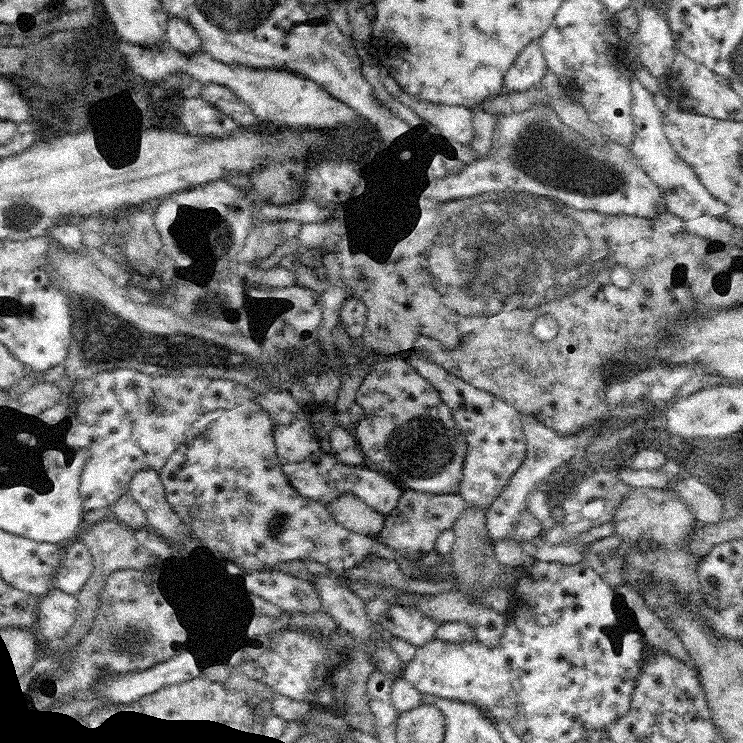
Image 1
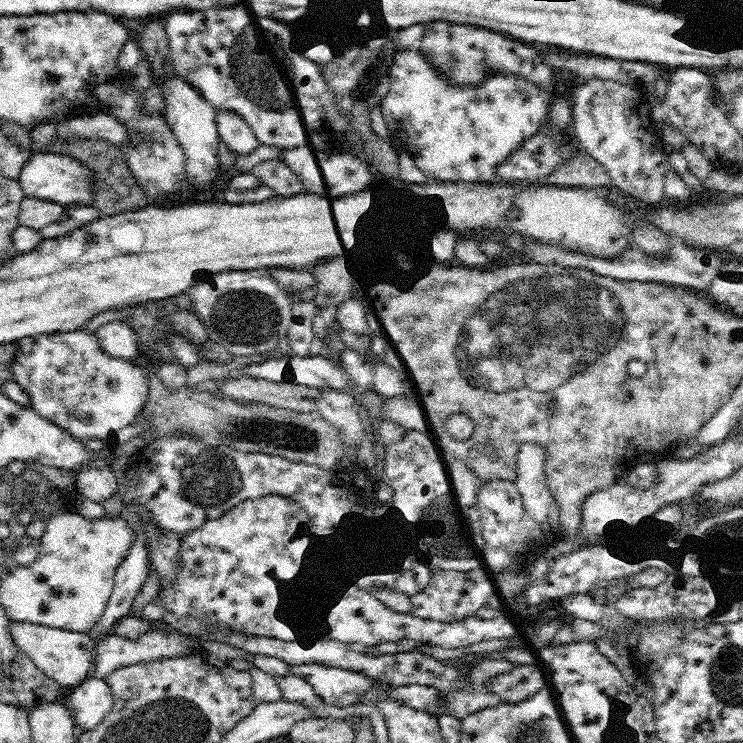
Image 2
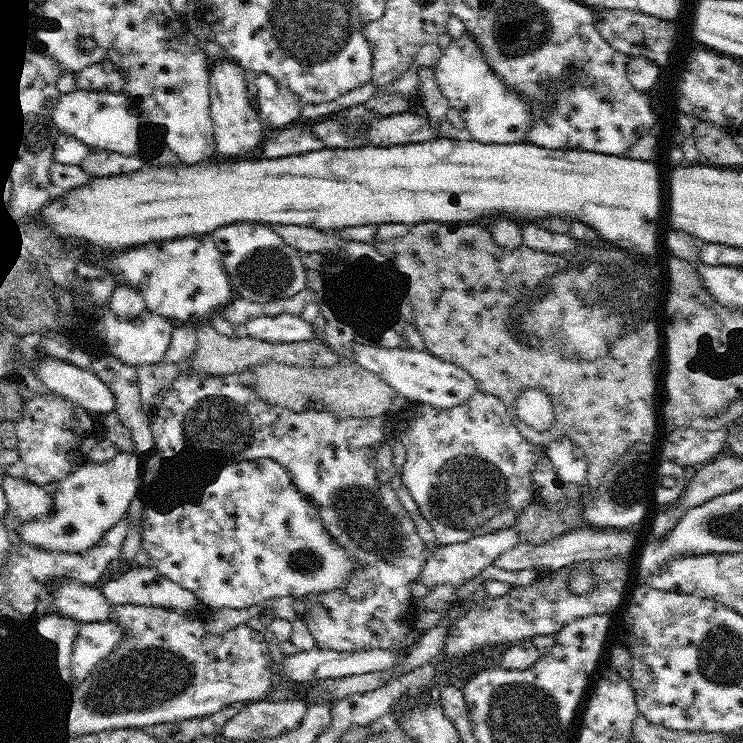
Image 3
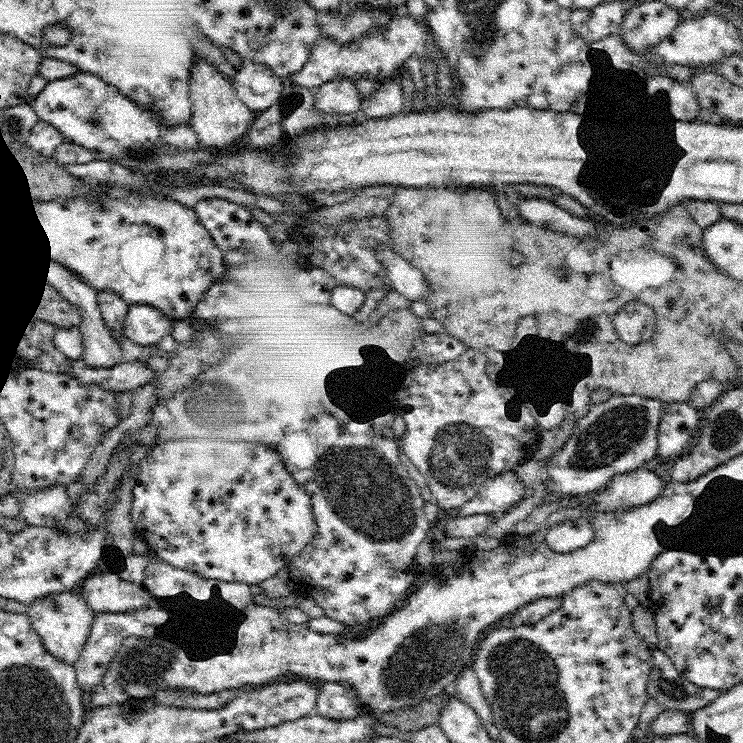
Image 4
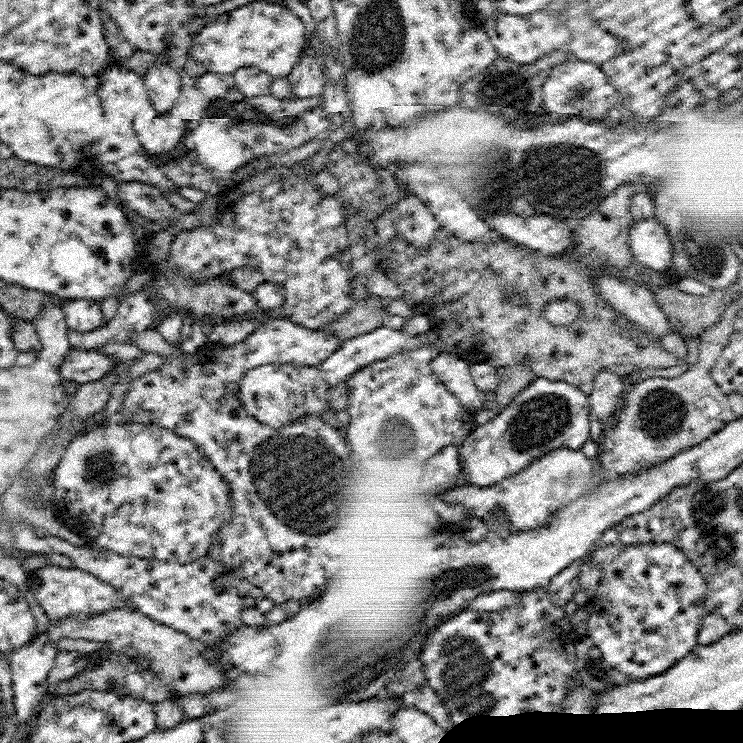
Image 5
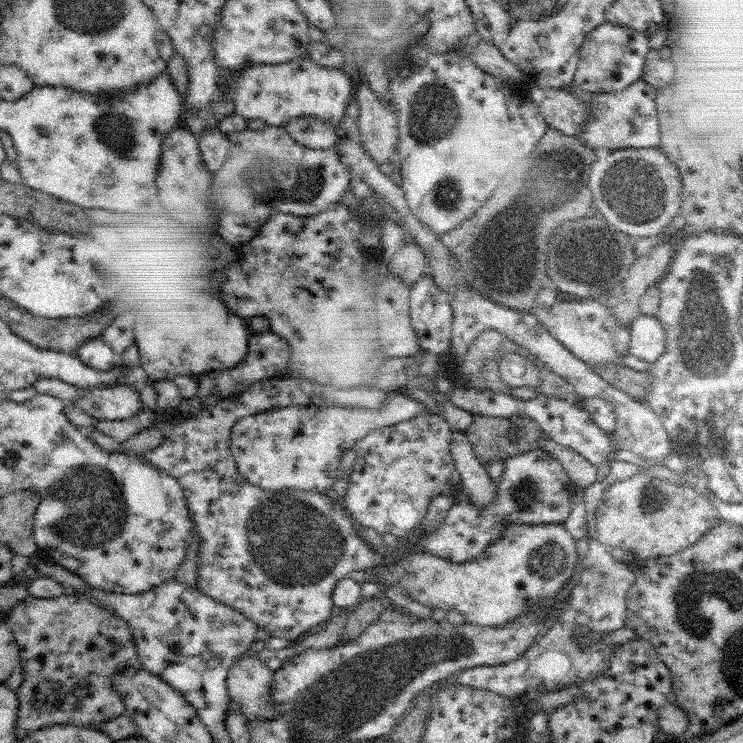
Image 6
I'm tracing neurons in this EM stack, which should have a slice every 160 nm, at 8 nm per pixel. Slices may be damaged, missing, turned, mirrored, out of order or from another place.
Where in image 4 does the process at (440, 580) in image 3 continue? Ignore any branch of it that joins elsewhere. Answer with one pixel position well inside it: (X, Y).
(502, 492)

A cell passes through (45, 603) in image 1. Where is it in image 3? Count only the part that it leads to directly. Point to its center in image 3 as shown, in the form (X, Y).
(94, 642)

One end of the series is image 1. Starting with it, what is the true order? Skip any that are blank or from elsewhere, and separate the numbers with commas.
1, 2, 3, 4, 5, 6

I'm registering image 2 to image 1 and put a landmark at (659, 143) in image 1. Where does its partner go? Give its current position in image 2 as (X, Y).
(688, 209)

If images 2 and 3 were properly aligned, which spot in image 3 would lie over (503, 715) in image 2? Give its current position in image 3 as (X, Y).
(499, 689)

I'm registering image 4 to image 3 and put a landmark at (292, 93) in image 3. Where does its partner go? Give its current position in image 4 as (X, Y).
(265, 68)

